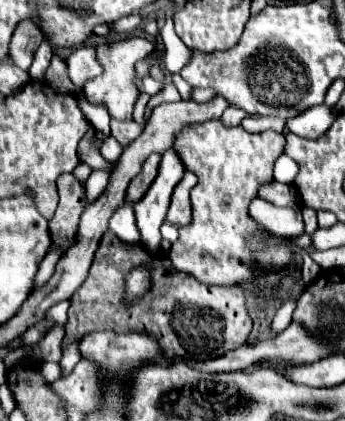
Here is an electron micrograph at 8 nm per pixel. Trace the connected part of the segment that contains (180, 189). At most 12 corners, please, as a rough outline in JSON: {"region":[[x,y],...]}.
{"region":[[185,172],[175,186],[167,220],[185,226],[191,220],[189,192],[197,176]]}

